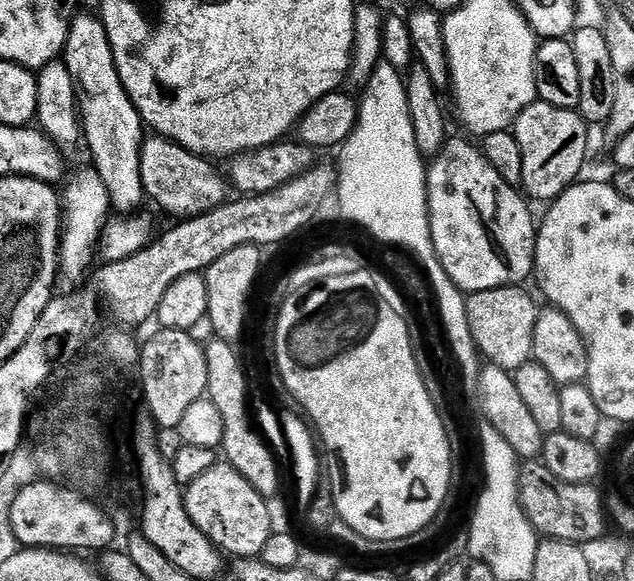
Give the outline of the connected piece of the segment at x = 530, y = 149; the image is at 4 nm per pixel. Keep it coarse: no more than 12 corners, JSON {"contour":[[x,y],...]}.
{"contour":[[536,101],[512,130],[522,187],[553,201],[579,182],[591,128]]}

